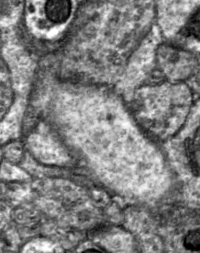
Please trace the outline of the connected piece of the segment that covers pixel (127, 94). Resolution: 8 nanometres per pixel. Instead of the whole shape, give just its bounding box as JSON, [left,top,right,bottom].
[105,23,164,105]

